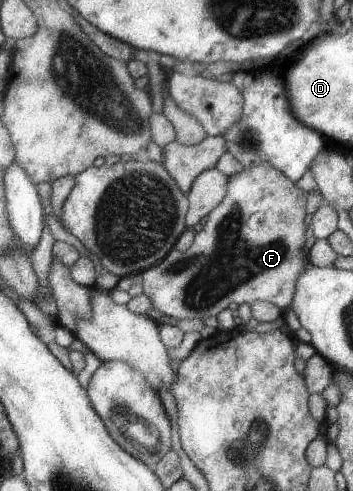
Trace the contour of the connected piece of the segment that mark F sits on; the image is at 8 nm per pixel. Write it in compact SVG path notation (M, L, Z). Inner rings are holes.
M265 163L244 167L241 172L232 174L228 178L226 197L207 215L209 219L201 231L194 236L194 241L191 243L191 246L185 252L178 251L176 247L173 247L172 251L169 252L164 259L161 259L155 266L149 267L138 275L143 292L151 299L153 307L173 319L185 320L197 318L197 320L204 321L208 316L217 316L219 312L228 308L231 302L236 302L240 305L243 303L251 304L255 301L267 301L285 310L291 306L296 294L296 280L311 267L308 258L309 251L304 248L305 240L307 240L307 228L305 228L305 224L303 224L303 222L305 222L305 216L307 216L307 214L305 214L305 191L299 190L299 188L291 182L291 179L284 175L284 172L275 168L274 165Z

